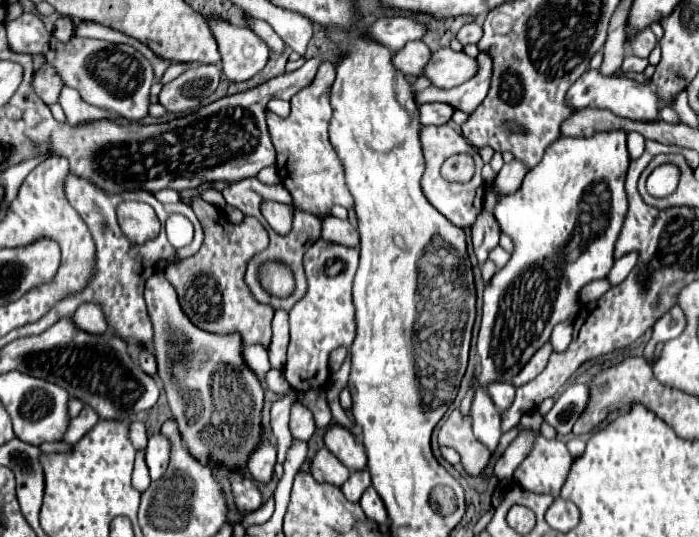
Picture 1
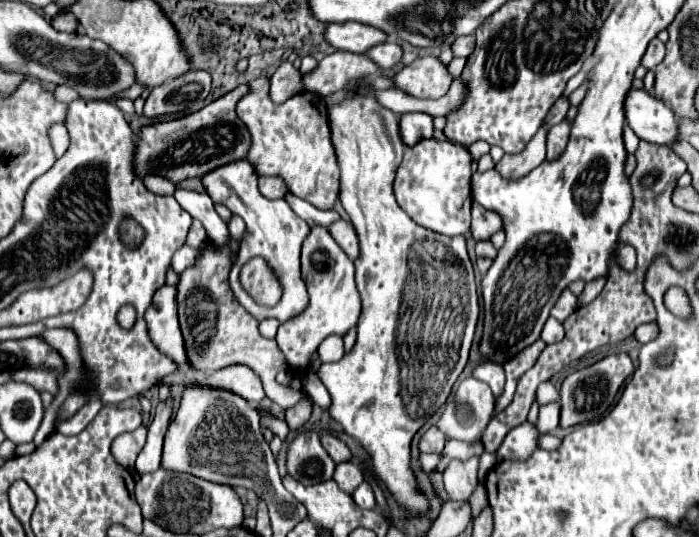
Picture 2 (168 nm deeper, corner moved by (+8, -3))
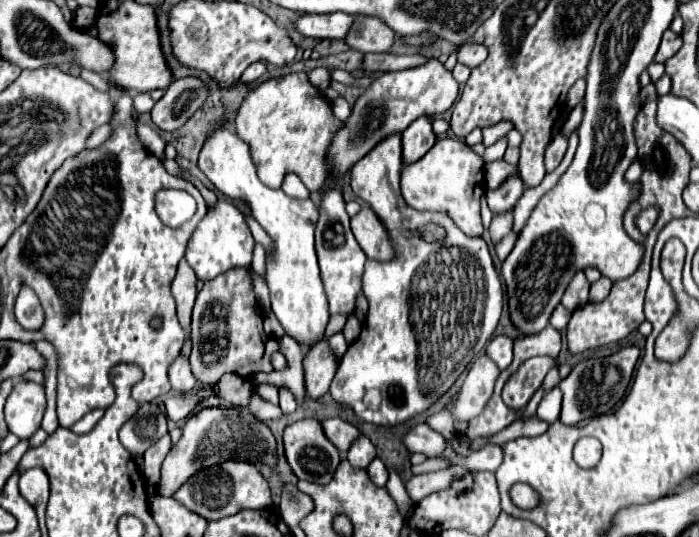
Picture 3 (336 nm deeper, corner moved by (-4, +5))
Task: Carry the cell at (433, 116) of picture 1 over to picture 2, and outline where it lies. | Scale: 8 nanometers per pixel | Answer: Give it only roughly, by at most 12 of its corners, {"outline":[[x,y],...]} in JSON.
{"outline":[[404,114],[400,138],[406,146],[432,138],[432,116]]}

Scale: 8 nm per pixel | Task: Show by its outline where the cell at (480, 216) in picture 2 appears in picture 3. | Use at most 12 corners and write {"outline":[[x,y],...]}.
{"outline":[[520,178],[488,190],[492,214],[514,210],[524,192]]}

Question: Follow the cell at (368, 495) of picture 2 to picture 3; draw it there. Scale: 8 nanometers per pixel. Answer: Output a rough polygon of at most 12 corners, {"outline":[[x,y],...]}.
{"outline":[[380,458],[368,466],[368,476],[380,488],[388,482],[388,470]]}

